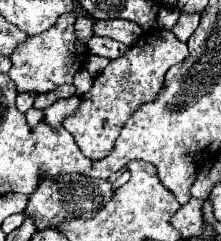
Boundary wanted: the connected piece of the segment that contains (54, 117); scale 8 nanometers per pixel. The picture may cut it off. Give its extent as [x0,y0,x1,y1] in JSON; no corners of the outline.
[44,96,80,130]

